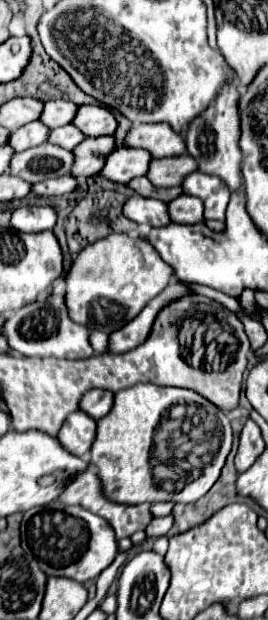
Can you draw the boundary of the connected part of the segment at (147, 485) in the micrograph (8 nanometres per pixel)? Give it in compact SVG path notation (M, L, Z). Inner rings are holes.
M138 383L130 389L118 391L114 395L114 407L106 417L98 421L98 437L94 439L94 445L90 449L90 465L98 467L104 493L110 501L124 505L138 505L146 501L194 503L216 483L230 449L230 419L214 403L208 403L208 399L190 389ZM162 419L170 419L170 423L186 423L186 427L202 423L202 427L214 427L214 435L218 435L218 451L214 451L214 459L210 459L210 463L206 463L206 471L202 471L202 475L198 475L194 483L186 483L182 491L166 491L166 487L158 487L158 483L154 483L154 471L150 471L150 459L154 459L154 439L158 439L158 427L162 427Z

